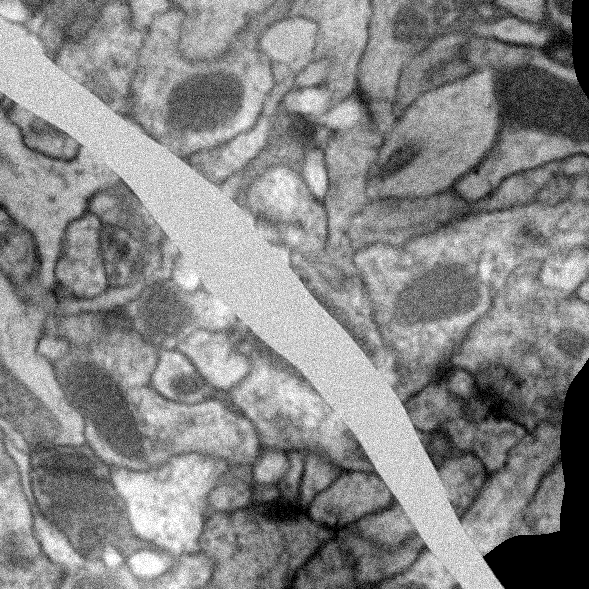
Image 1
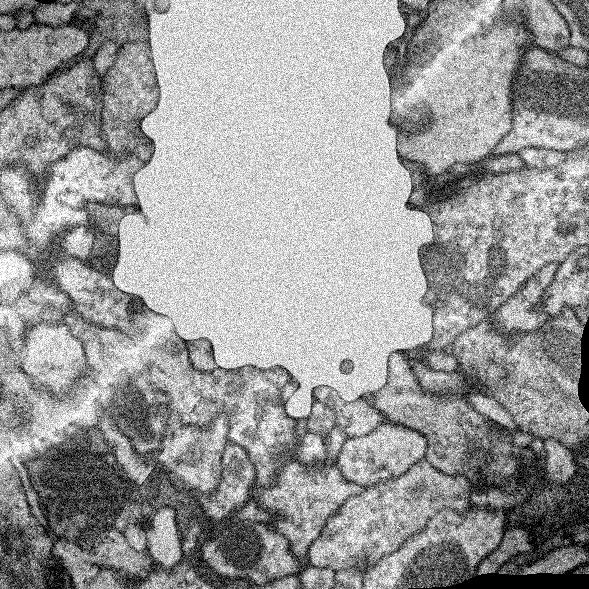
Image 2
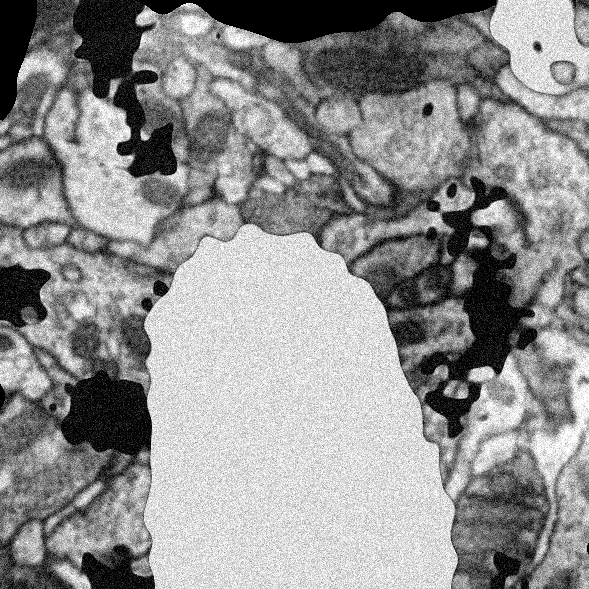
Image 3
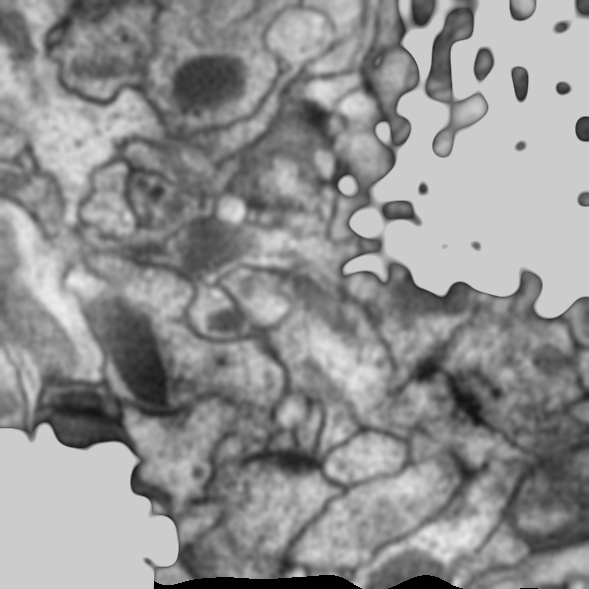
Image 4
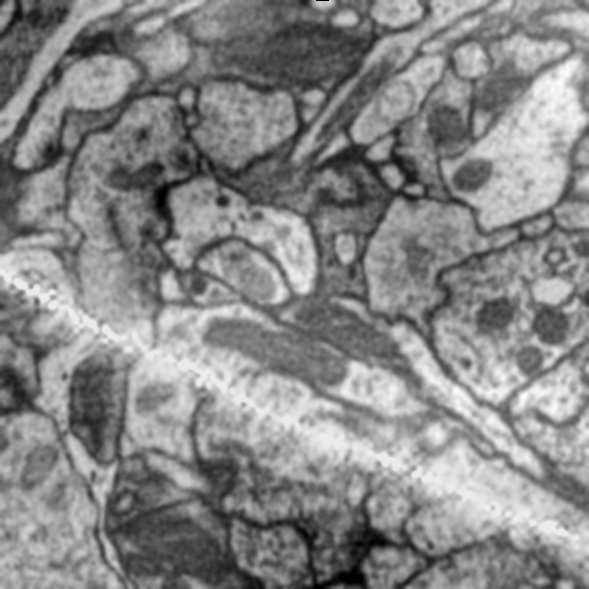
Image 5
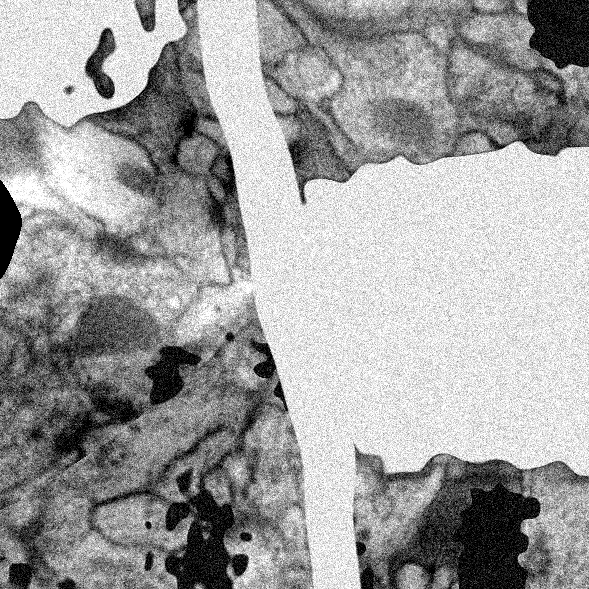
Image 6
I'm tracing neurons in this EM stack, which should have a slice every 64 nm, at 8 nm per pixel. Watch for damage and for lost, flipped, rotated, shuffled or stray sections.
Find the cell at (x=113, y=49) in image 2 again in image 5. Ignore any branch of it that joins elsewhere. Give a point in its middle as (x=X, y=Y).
(x=187, y=98)

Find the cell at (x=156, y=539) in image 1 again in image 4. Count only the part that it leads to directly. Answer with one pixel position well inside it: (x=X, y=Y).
(x=174, y=453)

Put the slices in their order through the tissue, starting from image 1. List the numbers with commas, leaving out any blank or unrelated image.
1, 4, 6, 2, 3, 5

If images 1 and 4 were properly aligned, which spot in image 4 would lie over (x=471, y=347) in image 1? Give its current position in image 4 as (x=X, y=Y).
(x=453, y=352)

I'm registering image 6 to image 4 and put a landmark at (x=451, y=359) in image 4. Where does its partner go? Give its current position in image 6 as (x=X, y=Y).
(x=88, y=400)

